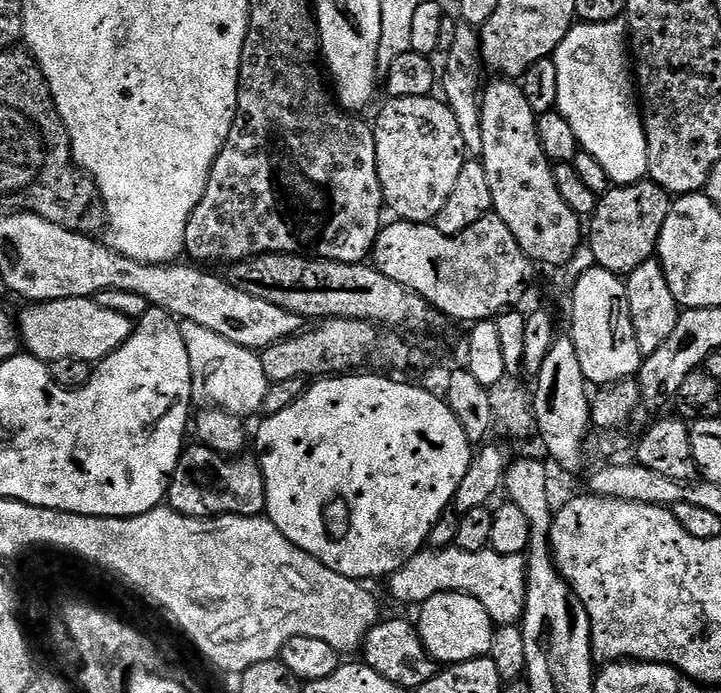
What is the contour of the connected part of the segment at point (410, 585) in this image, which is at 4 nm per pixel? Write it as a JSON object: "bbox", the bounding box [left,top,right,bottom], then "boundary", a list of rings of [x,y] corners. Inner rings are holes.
{"bbox":[390,547,528,626],"boundary":[[[458,547],[438,548],[435,550],[421,550],[417,556],[410,558],[394,575],[390,577],[392,596],[400,604],[419,606],[430,598],[443,592],[465,592],[467,596],[478,598],[482,606],[490,614],[493,625],[503,626],[516,624],[524,615],[527,602],[527,574],[528,565],[524,556],[499,556],[491,547],[481,552],[471,552]]]}

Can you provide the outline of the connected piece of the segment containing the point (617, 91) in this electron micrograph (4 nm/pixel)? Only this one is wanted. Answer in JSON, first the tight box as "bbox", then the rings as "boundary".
{"bbox":[554,19,638,186],"boundary":[[[623,19],[598,22],[597,24],[573,23],[571,30],[566,34],[566,38],[562,38],[562,42],[557,46],[554,59],[558,66],[558,102],[556,103],[556,108],[564,115],[566,122],[570,122],[570,126],[574,129],[574,134],[578,138],[581,149],[594,154],[594,158],[598,158],[598,163],[601,164],[602,170],[606,170],[606,174],[612,179],[613,185],[619,186],[621,184],[636,183],[638,179],[638,173],[636,173],[636,152],[638,156],[638,108],[634,103],[634,68],[630,63],[630,37],[627,23]]]}

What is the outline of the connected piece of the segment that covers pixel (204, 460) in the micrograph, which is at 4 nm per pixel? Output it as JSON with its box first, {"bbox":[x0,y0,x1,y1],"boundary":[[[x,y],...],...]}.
{"bbox":[167,446,268,516],"boundary":[[[203,446],[185,447],[168,484],[167,507],[183,516],[259,516],[268,507],[259,459],[229,458]]]}

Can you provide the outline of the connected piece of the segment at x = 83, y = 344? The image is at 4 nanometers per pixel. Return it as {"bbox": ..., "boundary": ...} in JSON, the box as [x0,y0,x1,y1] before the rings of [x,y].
{"bbox":[18,298,134,362],"boundary":[[[62,298],[32,302],[21,316],[18,316],[18,331],[27,355],[37,360],[51,362],[58,358],[82,358],[99,362],[105,360],[118,346],[130,338],[134,321],[126,314],[114,314],[98,306],[95,298]]]}

